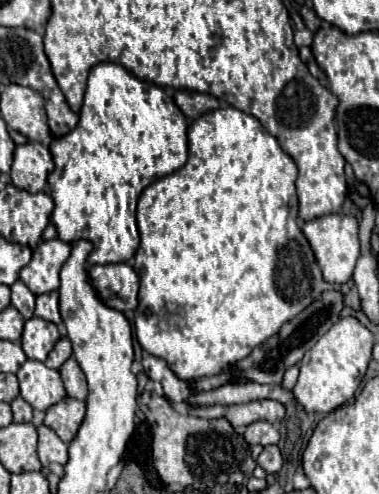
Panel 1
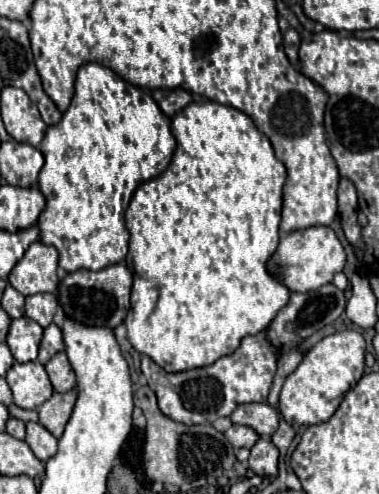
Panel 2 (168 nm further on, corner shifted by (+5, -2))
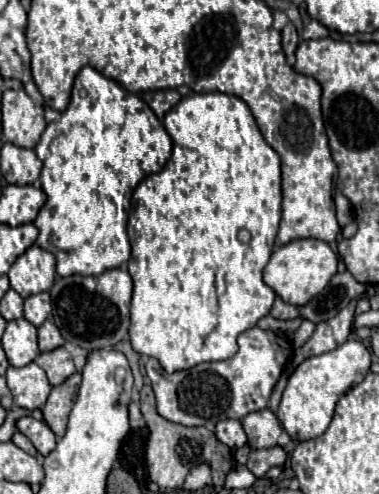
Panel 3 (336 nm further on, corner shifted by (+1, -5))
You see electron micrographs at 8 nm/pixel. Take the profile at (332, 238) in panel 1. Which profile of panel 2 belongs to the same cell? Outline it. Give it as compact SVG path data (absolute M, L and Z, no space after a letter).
M308 227L282 235L276 253L266 261L266 269L290 291L314 291L326 283L332 283L334 273L342 271L346 253L336 233L330 227Z

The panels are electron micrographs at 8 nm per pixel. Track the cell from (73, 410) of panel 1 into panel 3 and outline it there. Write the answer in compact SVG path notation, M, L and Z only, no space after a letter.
M72 374L62 386L52 388L48 402L42 408L44 422L50 426L50 430L56 434L56 438L62 438L66 432L68 424L68 414L78 398L78 388L80 388L80 374Z

